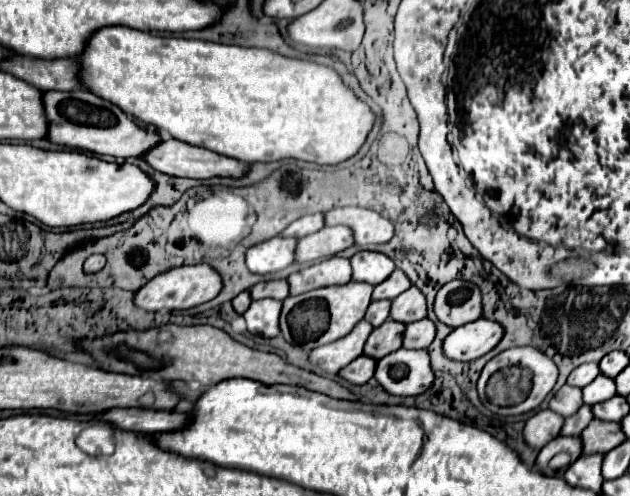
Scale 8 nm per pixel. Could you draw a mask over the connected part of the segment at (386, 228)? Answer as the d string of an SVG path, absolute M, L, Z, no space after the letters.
M348 206L348 208L334 208L326 212L326 226L338 226L338 224L352 228L358 246L384 244L394 236L392 222L368 208Z

